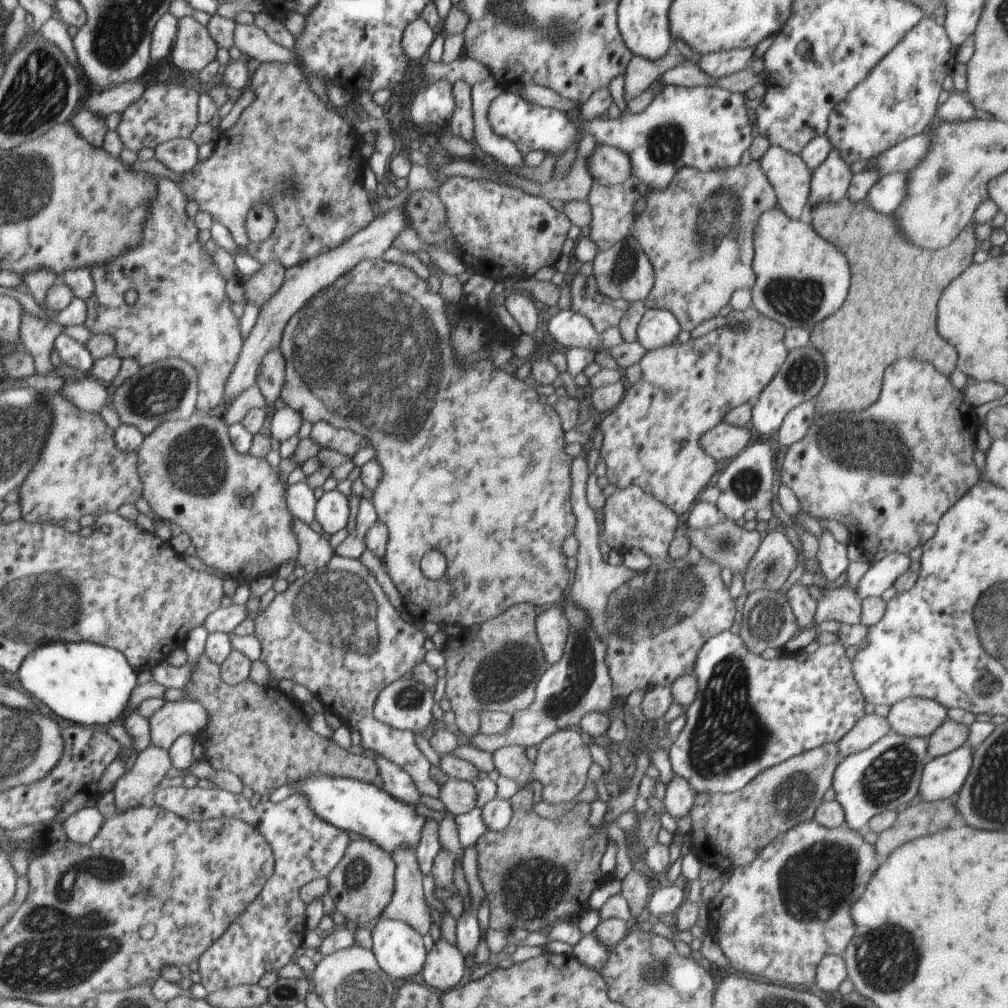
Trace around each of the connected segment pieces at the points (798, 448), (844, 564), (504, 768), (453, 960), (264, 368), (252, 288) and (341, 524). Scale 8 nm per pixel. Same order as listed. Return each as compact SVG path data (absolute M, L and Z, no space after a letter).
M902 358L896 364L886 368L882 384L884 386L881 386L880 398L862 412L817 416L812 426L808 428L806 436L792 444L792 446L787 447L781 472L782 484L792 489L794 496L799 500L801 510L804 513L808 513L812 518L818 518L823 521L833 520L849 527L849 533L852 536L851 545L856 546L863 558L871 564L878 562L886 554L901 552L908 555L911 550L918 548L918 545L926 544L926 541L935 535L942 516L946 512L950 512L950 508L954 508L955 503L980 479L980 471L974 464L976 435L980 425L976 409L966 400L963 390L954 388L950 378L942 376L932 364L928 364L923 360L916 360L916 358L908 358L908 360Z
M823 528L818 538L818 551L815 557L820 571L828 582L833 582L846 572L850 560L847 556L847 546L838 542L826 528Z
M505 746L492 754L495 769L499 774L520 781L530 766L528 751L523 746Z
M444 937L427 952L422 968L422 978L435 991L448 992L467 979L464 957L457 946L452 946Z
M270 350L266 354L266 358L262 360L258 374L256 377L256 384L266 400L266 407L272 407L280 398L280 392L284 386L285 379L285 360L284 356L279 350Z
M268 262L261 266L244 282L244 298L247 304L255 304L259 309L270 300L284 284L285 269L280 262Z
M336 489L325 492L316 502L315 519L328 534L333 535L346 527L349 515L348 498Z

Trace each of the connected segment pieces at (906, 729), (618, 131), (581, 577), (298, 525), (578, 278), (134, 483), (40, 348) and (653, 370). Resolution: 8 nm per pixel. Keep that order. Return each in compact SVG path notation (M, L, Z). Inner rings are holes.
M908 697L890 707L891 730L905 737L929 737L947 719L947 710L938 701Z
M668 85L661 86L657 90L657 95L652 100L652 103L641 113L632 113L630 110L625 110L620 112L620 116L617 119L610 119L607 115L604 116L596 116L596 118L592 118L592 120L588 120L588 122L584 122L582 120L582 115L580 118L576 120L577 126L584 126L584 134L592 134L594 138L596 138L596 142L602 145L610 145L622 150L622 152L626 152L628 156L630 156L630 176L632 178L636 178L636 180L640 180L642 184L644 184L645 188L648 190L666 190L668 188L668 184L672 182L672 178L676 176L676 173L682 167L690 167L701 170L702 172L708 172L711 170L718 170L718 168L722 168L722 170L726 170L729 168L734 168L734 166L740 165L740 160L742 160L742 156L744 156L744 152L749 150L751 145L751 125L749 120L749 116L752 111L749 108L746 108L746 102L744 102L745 93L738 92L730 92L730 90L724 90L724 88L716 88L716 86L695 86L695 87L685 87L685 86L676 86L676 85Z
M578 455L572 463L571 466L571 507L575 516L576 526L575 537L578 542L578 552L576 553L575 558L577 559L577 567L575 569L575 579L571 582L571 589L568 591L567 595L569 596L569 602L572 602L574 606L582 608L588 612L588 618L593 625L597 625L597 633L600 636L600 640L606 642L608 650L606 650L606 664L608 664L608 672L612 676L612 696L619 700L625 700L629 694L634 692L634 690L644 689L649 691L650 689L666 686L670 687L670 684L680 678L680 676L686 676L693 673L694 664L698 662L698 652L702 650L703 644L706 644L707 640L710 640L713 636L716 636L718 633L728 631L732 624L737 622L735 620L736 615L736 604L734 603L734 598L730 596L728 586L724 584L722 580L722 570L716 562L708 560L708 558L700 557L700 560L696 564L688 564L685 560L680 559L676 562L671 562L670 560L664 560L661 562L654 562L648 570L646 571L631 571L630 568L626 568L624 565L613 566L602 559L602 547L600 542L602 540L601 533L601 519L598 514L594 512L594 508L588 504L586 500L586 482L588 482L588 461L587 458L582 458L581 455Z
M298 518L290 522L291 530L296 532L298 538L298 558L296 564L304 568L307 574L321 571L330 563L330 556L334 556L334 548L330 546L328 538L314 532L310 525Z
M578 272L573 276L570 310L586 316L598 334L606 332L610 326L619 326L629 305L626 300L602 296L593 275L585 277Z
M60 392L48 394L46 400L54 408L52 436L46 438L38 463L30 470L20 488L21 519L28 524L63 524L68 520L79 521L82 516L98 516L114 512L123 504L138 502L144 495L141 473L138 472L138 452L122 452L117 447L117 429L106 423L101 412L82 412L77 405L62 398Z
M22 310L19 326L21 343L34 359L35 372L39 375L48 375L52 370L50 356L64 328L65 326L52 320L32 316Z
M749 306L742 311L733 309L726 316L725 325L702 337L690 338L686 344L677 341L646 351L639 364L640 380L625 392L624 400L611 410L597 429L604 436L599 454L606 463L608 484L618 489L637 485L677 516L688 512L719 470L717 460L702 450L698 440L704 432L724 421L730 410L755 401L778 374L789 353L784 342L785 329L783 324L762 316L756 308ZM736 325L740 326L738 331L734 330Z

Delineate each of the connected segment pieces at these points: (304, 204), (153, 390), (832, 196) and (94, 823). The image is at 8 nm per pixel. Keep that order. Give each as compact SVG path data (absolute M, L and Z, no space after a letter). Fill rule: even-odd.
M273 62L273 63L259 63L256 65L256 70L254 71L253 83L250 84L250 89L254 91L255 99L254 101L247 106L242 112L238 120L236 120L236 124L230 128L230 130L226 130L226 132L222 132L222 135L219 136L217 145L212 150L212 156L208 158L208 160L204 160L204 162L197 162L196 166L192 168L192 170L188 170L188 172L183 172L182 182L177 183L182 194L184 196L188 196L186 200L188 202L196 202L199 206L199 210L202 212L208 212L208 214L212 215L213 222L220 222L228 228L234 242L238 247L246 248L246 246L250 246L253 242L248 239L248 232L246 232L246 222L244 222L244 206L248 206L248 204L252 204L252 208L256 206L256 202L260 202L260 200L256 200L256 192L258 192L258 188L260 190L272 190L272 194L274 194L274 198L278 196L282 202L286 200L290 200L290 198L294 198L294 210L298 212L300 210L300 214L302 214L302 224L306 226L306 228L302 228L300 232L308 232L308 252L312 254L312 250L316 248L316 252L318 252L318 242L314 240L314 238L318 238L320 240L320 252L326 252L344 242L344 240L348 240L350 236L354 236L356 232L366 228L370 222L375 219L374 213L372 212L372 207L370 203L370 199L368 197L368 193L366 189L364 189L362 182L362 170L364 170L364 166L369 164L367 157L364 155L361 150L362 146L359 144L358 134L353 126L350 126L336 110L332 110L332 108L328 108L324 102L322 102L322 98L320 96L316 96L314 92L312 92L312 88L307 84L306 78L304 78L304 74L300 70L299 66L290 63L283 62ZM242 170L244 172L250 172L250 176L248 178L242 178ZM240 182L244 182L244 184L250 184L250 188L256 188L256 190L240 190Z
M179 358L156 360L152 364L141 366L124 384L117 387L109 386L109 389L111 390L109 406L114 406L121 424L138 428L144 437L166 420L190 418L197 408L196 370L192 364Z
M836 148L831 150L828 158L811 173L808 196L811 208L816 208L822 202L840 202L845 197L853 176L850 166L844 162Z
M82 808L70 815L64 822L67 840L74 844L90 844L104 824L104 817L96 808Z

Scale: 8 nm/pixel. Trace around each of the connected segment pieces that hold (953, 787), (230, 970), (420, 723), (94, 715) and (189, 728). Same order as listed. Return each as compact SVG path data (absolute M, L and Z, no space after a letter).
M964 744L962 748L934 758L924 765L917 798L924 802L948 800L959 793L969 777L973 762L973 748Z
M178 782L173 786L158 789L154 802L158 808L174 812L188 822L202 822L202 820L219 818L241 820L261 832L261 836L265 836L272 847L275 869L270 880L265 884L264 890L253 903L246 906L246 910L230 924L230 928L216 942L210 944L210 948L198 960L197 972L201 976L200 984L206 988L208 994L216 992L216 990L224 990L224 988L234 988L234 986L254 986L265 973L293 963L295 954L302 945L307 931L305 915L307 905L302 900L301 888L309 882L327 877L334 870L350 844L349 832L318 818L302 794L292 794L286 800L277 803L266 800L266 802L259 802L254 806L242 793L232 794L232 792L218 787L186 788Z
M410 676L399 678L378 694L374 718L407 734L420 733L432 722L433 689Z
M87 641L50 642L28 654L17 672L17 685L42 702L42 706L64 720L91 727L110 724L122 716L138 678L118 649Z
M188 700L166 701L149 717L150 736L154 746L168 750L182 736L190 733L198 737L210 716L200 702Z

